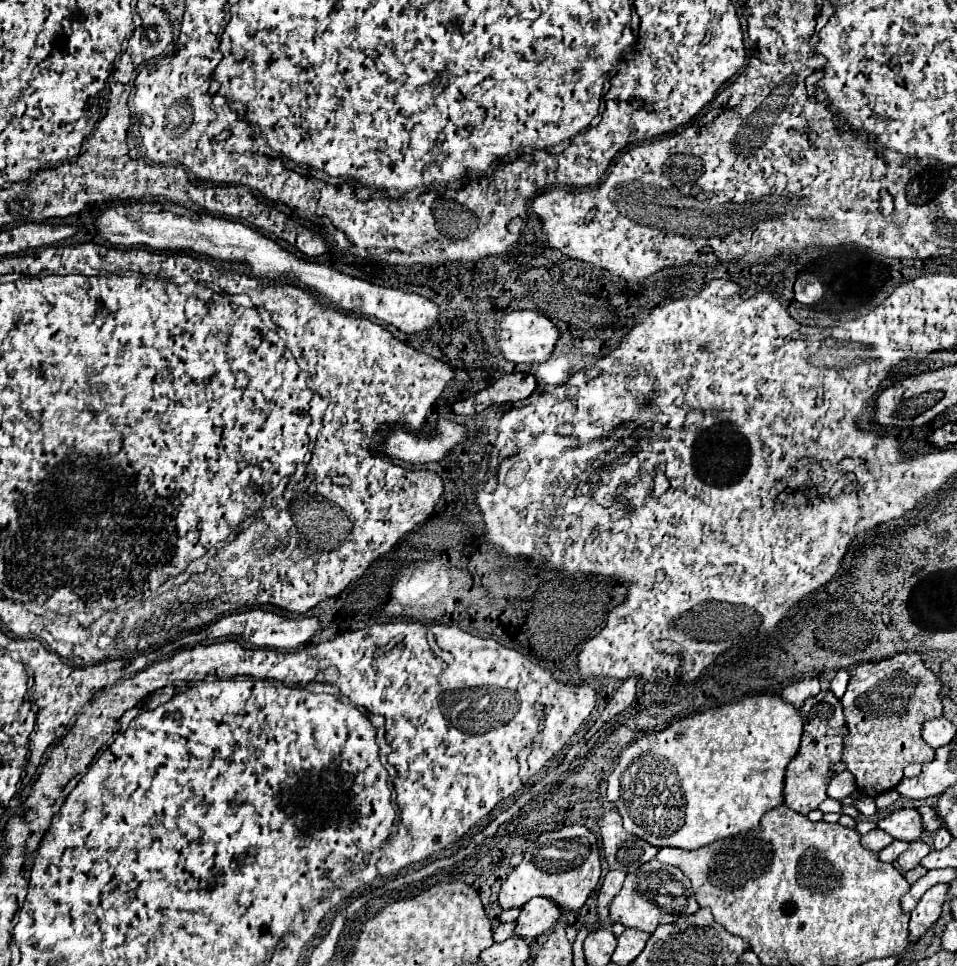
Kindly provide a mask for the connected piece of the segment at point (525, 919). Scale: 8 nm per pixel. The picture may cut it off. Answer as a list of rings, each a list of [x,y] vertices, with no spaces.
[[[546,897],[530,899],[520,909],[520,917],[516,919],[514,935],[522,939],[536,939],[544,935],[546,931],[550,931],[558,923],[560,915],[562,911],[558,911],[556,905],[552,905],[552,901],[548,901]]]

